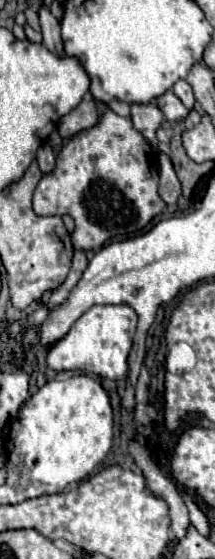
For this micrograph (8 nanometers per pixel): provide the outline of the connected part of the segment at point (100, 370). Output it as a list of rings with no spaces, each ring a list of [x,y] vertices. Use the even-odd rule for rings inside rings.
[[[93,305],[85,311],[71,331],[47,351],[47,365],[55,371],[85,371],[105,379],[121,381],[127,377],[127,359],[133,349],[137,315],[127,305]]]

